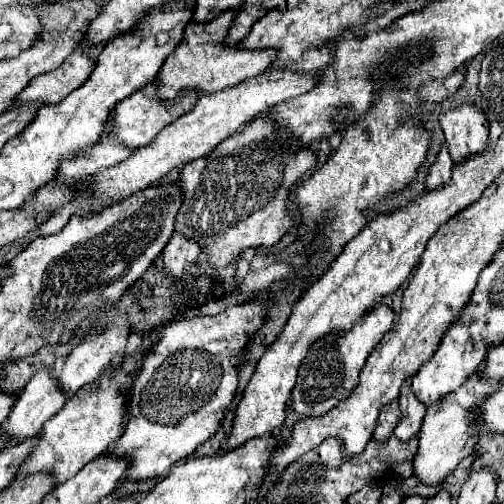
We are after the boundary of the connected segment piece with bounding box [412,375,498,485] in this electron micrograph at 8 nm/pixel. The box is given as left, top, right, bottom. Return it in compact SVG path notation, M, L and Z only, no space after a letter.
M476 375L468 377L468 381L456 389L452 395L446 395L440 399L438 405L428 407L428 413L422 421L422 429L418 433L418 453L412 459L414 465L414 477L424 485L440 485L456 465L468 457L474 451L474 443L478 439L478 431L472 427L472 411L478 407L478 403L484 401L492 391L496 391L498 385L484 383L482 379L476 379Z

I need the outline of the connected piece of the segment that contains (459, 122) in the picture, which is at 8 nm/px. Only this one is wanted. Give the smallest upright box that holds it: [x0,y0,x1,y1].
[440,105,488,165]

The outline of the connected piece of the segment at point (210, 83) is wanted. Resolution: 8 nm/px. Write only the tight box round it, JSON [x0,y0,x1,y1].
[156,9,272,101]

